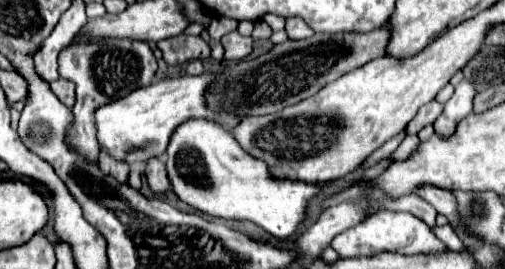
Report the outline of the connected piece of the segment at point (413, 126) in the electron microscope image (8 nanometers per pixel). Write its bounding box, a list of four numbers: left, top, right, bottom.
[406,100,444,134]

